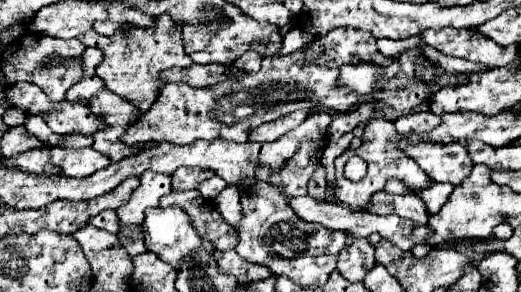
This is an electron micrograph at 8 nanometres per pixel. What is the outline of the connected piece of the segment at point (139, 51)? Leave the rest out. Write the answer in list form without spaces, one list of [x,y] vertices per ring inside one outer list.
[[[158,16],[156,24],[152,28],[130,28],[126,34],[124,30],[116,30],[112,36],[100,36],[98,32],[90,30],[90,34],[82,34],[82,38],[78,38],[80,42],[84,42],[84,46],[96,46],[102,50],[104,60],[98,64],[96,74],[100,78],[104,78],[106,82],[106,90],[124,96],[130,102],[136,102],[136,106],[146,112],[154,98],[158,96],[160,90],[160,82],[158,82],[158,74],[166,68],[172,66],[190,66],[192,60],[190,56],[184,52],[182,46],[182,38],[178,34],[178,26],[174,26],[174,22],[166,16]]]

